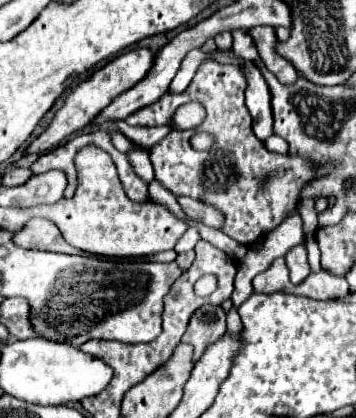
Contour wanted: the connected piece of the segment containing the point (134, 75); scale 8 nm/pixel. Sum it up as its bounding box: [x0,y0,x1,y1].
[26,48,154,154]

